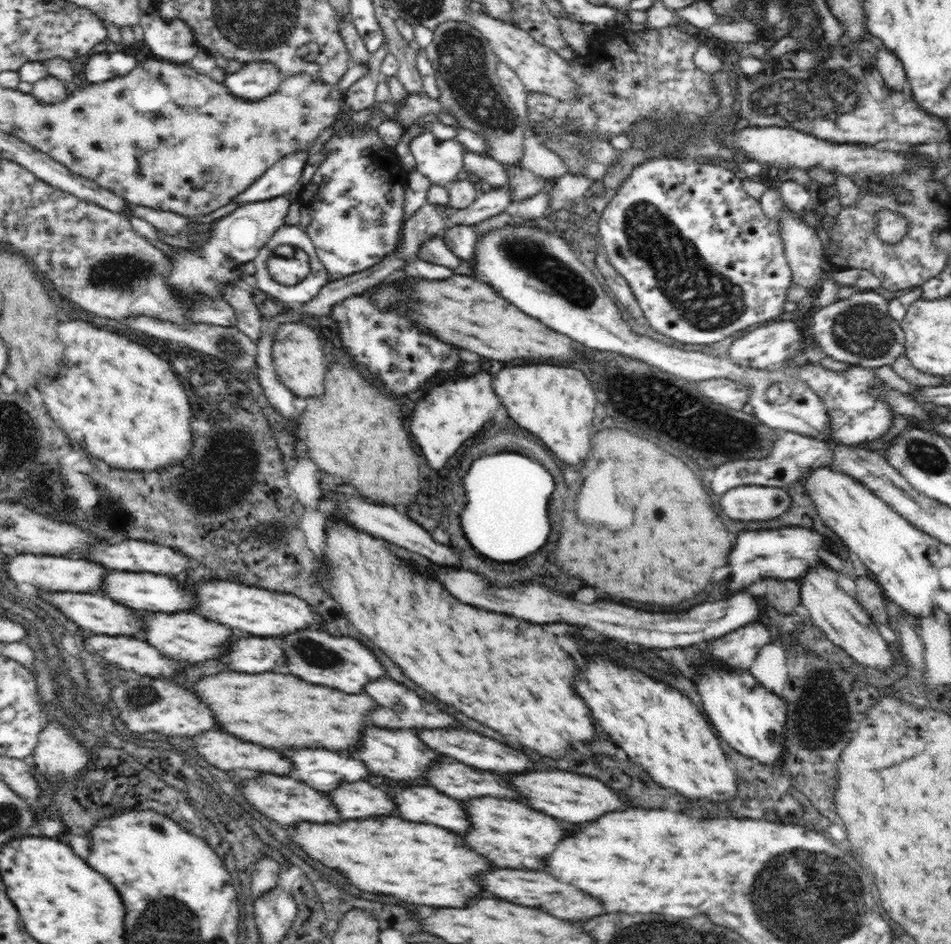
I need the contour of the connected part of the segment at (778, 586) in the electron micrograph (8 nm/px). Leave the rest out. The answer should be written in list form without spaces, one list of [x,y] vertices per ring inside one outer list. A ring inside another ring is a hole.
[[[764,578],[766,600],[770,607],[780,610],[780,614],[793,614],[793,609],[801,604],[800,583],[795,580]]]

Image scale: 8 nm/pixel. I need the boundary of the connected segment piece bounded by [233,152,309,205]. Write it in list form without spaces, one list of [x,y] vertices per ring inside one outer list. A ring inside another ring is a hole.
[[[308,152],[294,153],[278,160],[262,176],[259,176],[246,192],[238,194],[233,202],[245,203],[262,202],[272,198],[285,197],[290,194],[294,185],[300,180]]]

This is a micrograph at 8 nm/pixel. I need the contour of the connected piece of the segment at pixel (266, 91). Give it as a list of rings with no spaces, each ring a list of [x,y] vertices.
[[[248,62],[235,73],[227,73],[223,85],[242,100],[259,101],[278,90],[283,76],[275,64]]]

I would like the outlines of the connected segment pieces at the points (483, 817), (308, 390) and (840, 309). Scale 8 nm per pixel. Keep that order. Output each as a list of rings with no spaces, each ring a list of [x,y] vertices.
[[[484,796],[464,802],[464,810],[468,814],[468,820],[472,822],[470,832],[464,834],[464,840],[474,852],[486,856],[492,864],[500,868],[540,870],[540,858],[552,852],[564,832],[564,828],[558,826],[552,816],[546,816],[528,808],[526,804],[512,800]]]
[[[280,324],[278,330],[274,332],[273,339],[272,358],[282,384],[300,398],[324,394],[326,364],[324,364],[324,348],[318,334],[304,324]]]
[[[859,290],[850,298],[820,308],[812,319],[811,332],[822,352],[838,362],[848,362],[867,371],[892,365],[905,352],[905,334],[899,321],[889,315],[888,300],[877,290]]]

